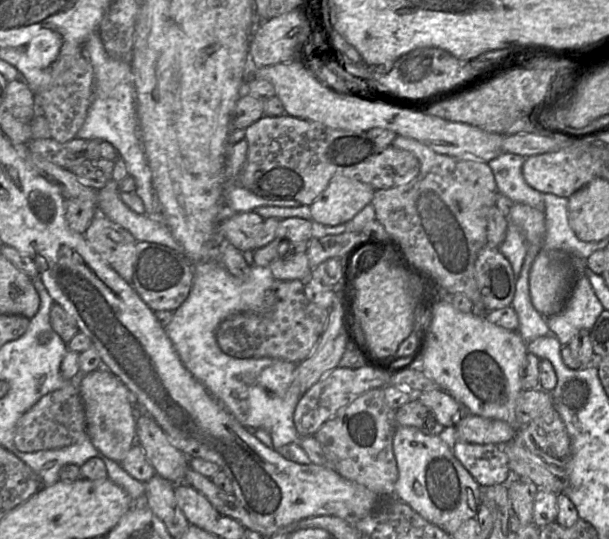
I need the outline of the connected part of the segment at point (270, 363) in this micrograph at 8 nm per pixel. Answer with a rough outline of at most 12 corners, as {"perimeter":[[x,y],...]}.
{"perimeter":[[194,263],[165,331],[185,368],[243,427],[309,464],[293,422],[297,363],[235,358],[216,341],[276,280]]}

